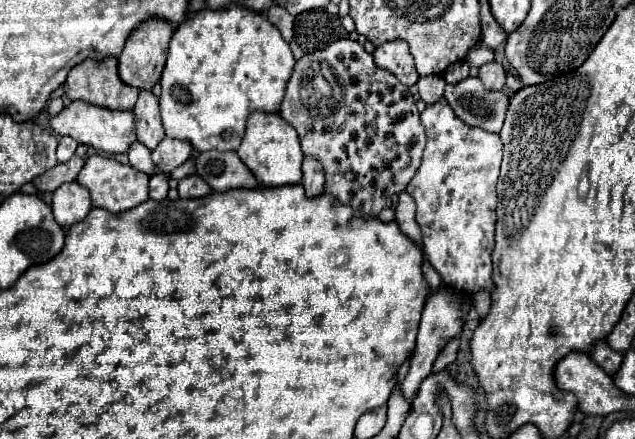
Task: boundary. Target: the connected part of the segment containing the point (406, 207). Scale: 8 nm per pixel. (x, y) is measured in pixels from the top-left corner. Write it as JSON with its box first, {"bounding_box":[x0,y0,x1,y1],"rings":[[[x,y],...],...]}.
{"bounding_box":[396,192,422,246],"rings":[[[402,192],[400,194],[400,200],[396,204],[396,222],[400,224],[402,232],[406,236],[410,236],[416,244],[422,246],[422,236],[420,236],[420,226],[416,224],[414,220],[414,212],[416,212],[416,206],[412,202],[412,196],[408,192]]]}

